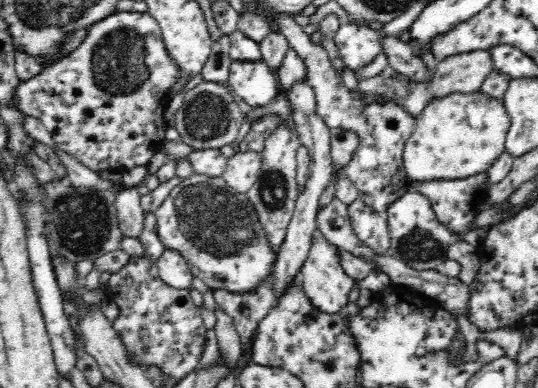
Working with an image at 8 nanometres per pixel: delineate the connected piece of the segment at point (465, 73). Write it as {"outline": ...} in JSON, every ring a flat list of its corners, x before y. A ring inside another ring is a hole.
{"outline":[[488,50,450,55,437,62,429,89,435,99,443,99,452,93,475,93,491,70]]}

